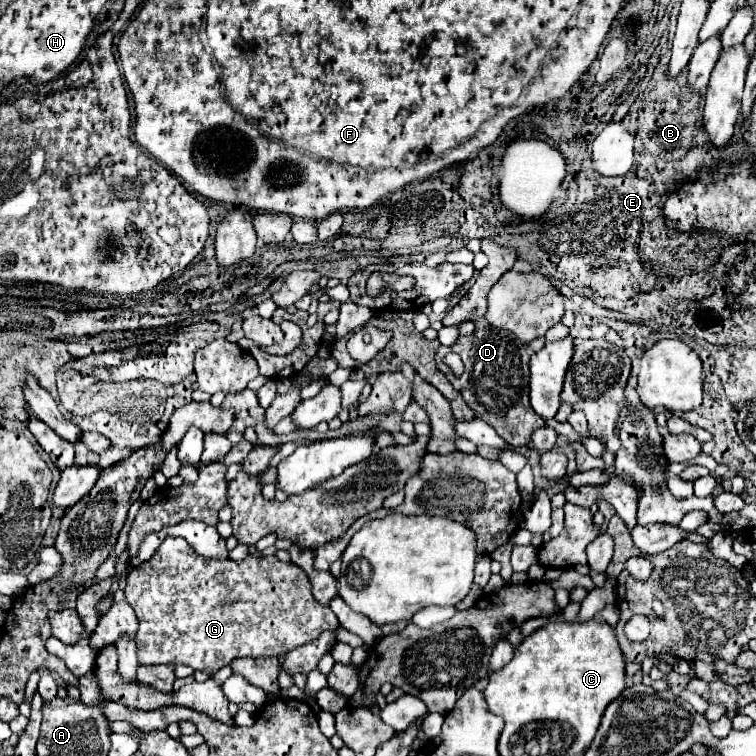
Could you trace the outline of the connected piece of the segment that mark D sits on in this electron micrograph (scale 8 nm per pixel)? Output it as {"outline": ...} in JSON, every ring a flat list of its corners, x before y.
{"outline":[[477,328,475,334,461,336,453,346,441,346,437,352,439,356,457,352,463,358,465,370,459,378,451,374,451,384,455,386,455,390,461,392,467,406,475,410,475,418,493,426,497,434,511,446,527,446,531,442,531,434,537,428,547,426,545,420,539,418,529,404,529,358,543,344,543,338,521,344,515,334,507,330]]}

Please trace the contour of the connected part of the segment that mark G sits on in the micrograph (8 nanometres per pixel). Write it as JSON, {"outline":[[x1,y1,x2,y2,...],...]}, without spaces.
{"outline":[[165,538,159,550,155,550,147,562,127,576,125,600,139,620,139,632,135,638,139,664,185,664,193,670,205,672,207,676,231,664,235,658,279,656,315,640,325,630,339,628,339,620,333,610,313,598,311,582,299,566,285,564,275,556,247,556,243,562,205,560,195,554,183,538]]}

